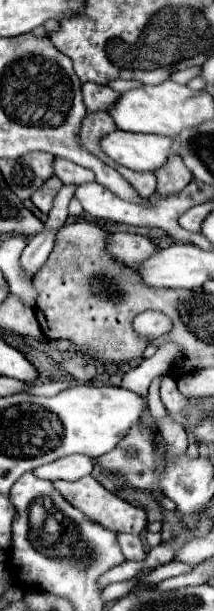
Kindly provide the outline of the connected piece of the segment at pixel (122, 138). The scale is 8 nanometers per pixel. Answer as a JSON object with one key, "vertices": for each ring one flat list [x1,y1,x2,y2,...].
{"vertices":[[115,130,101,140,103,152,117,164,137,170,155,172,173,154,175,140,157,134,133,134]]}

